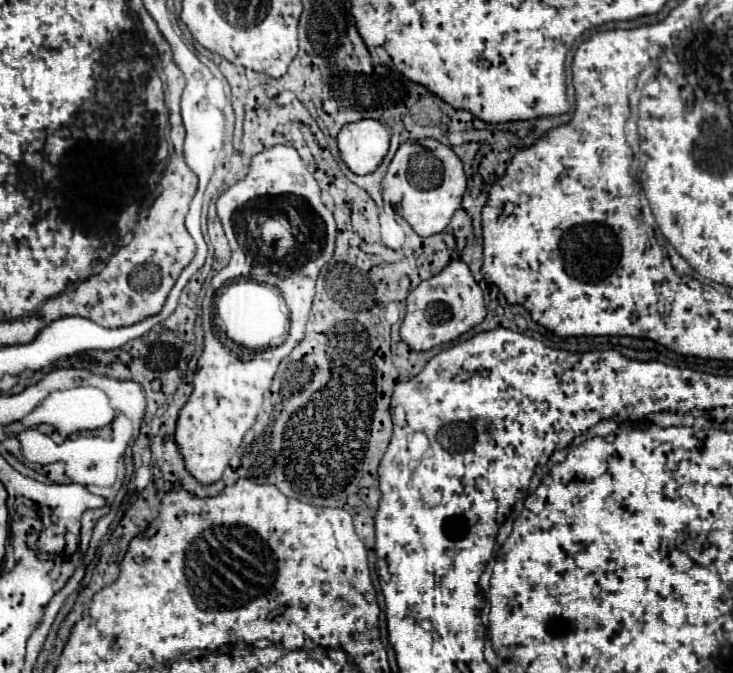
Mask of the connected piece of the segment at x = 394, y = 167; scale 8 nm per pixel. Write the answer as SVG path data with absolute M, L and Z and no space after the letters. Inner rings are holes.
M418 139L404 141L398 147L384 175L382 187L384 199L392 203L394 211L402 215L420 237L430 237L434 233L442 233L450 223L452 213L460 207L466 191L466 177L462 161L448 145L436 139Z

